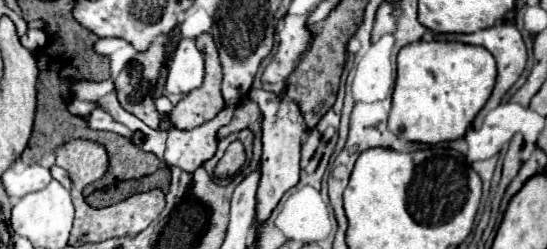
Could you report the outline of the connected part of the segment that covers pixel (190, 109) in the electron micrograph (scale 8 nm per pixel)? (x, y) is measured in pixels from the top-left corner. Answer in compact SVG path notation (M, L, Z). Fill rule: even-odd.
M208 32L196 38L196 46L204 54L206 76L200 88L192 90L184 100L180 100L172 108L170 122L178 130L192 130L196 126L202 126L204 122L212 120L224 108L224 98L220 94L222 68L220 68L218 48Z

